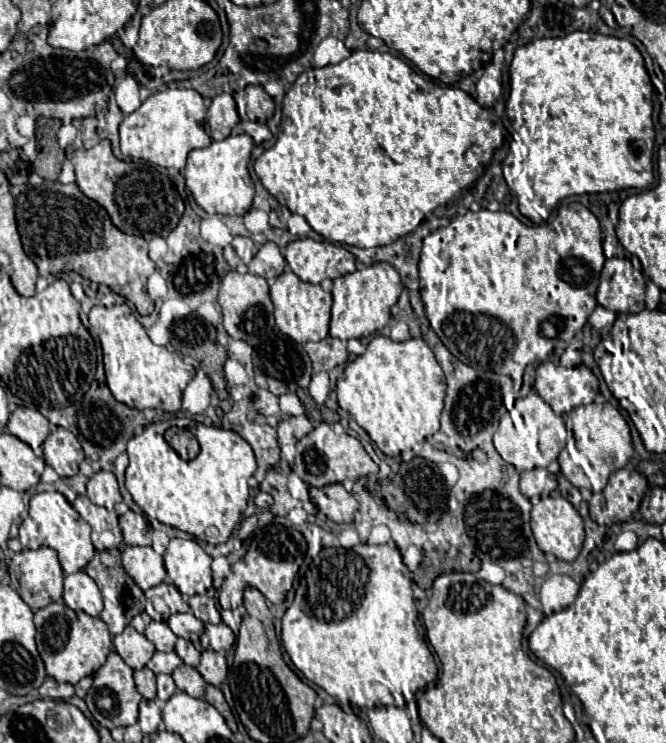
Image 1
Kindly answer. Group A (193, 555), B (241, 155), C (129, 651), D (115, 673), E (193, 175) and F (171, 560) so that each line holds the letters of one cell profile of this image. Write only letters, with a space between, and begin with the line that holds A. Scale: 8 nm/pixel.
A F
B E
C
D

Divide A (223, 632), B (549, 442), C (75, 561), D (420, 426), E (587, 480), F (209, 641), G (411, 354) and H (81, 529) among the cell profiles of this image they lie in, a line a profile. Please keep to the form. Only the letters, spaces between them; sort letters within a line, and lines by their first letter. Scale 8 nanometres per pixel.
A F
B
C H
D G
E

